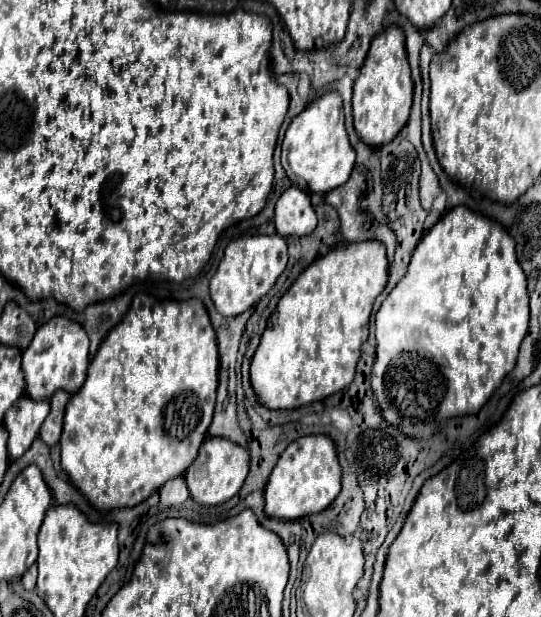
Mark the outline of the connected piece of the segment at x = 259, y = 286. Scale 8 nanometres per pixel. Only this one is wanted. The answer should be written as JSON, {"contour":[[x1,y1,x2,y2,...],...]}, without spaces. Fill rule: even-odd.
{"contour":[[254,235,254,237,240,237,232,241,224,257,210,279,210,297,224,317,236,317,250,309,260,297,264,297,276,283,276,279,282,275,288,261,286,241,280,235]]}

